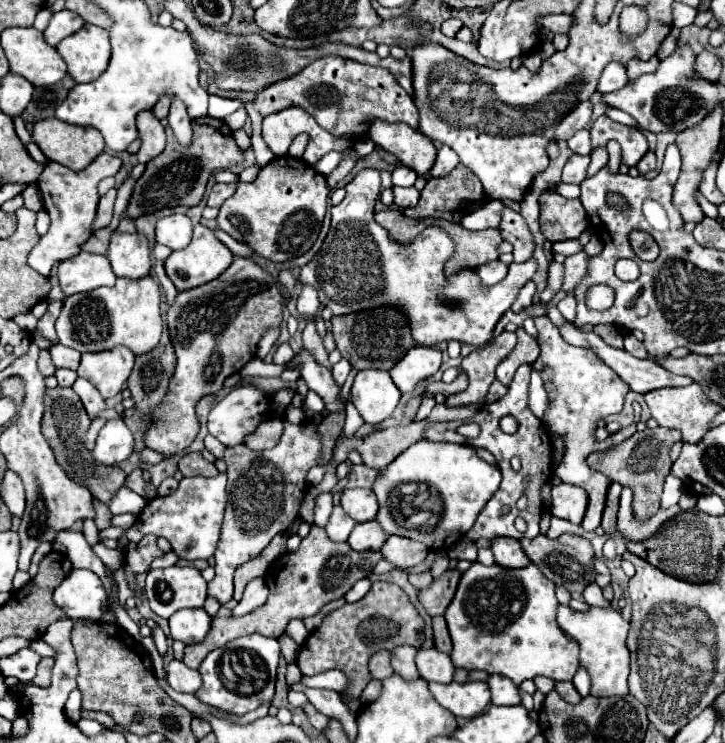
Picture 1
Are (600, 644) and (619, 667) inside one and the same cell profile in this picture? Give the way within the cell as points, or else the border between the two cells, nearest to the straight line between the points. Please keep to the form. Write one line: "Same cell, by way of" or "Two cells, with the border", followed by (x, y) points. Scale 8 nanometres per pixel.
Same cell, by way of (607, 658)

